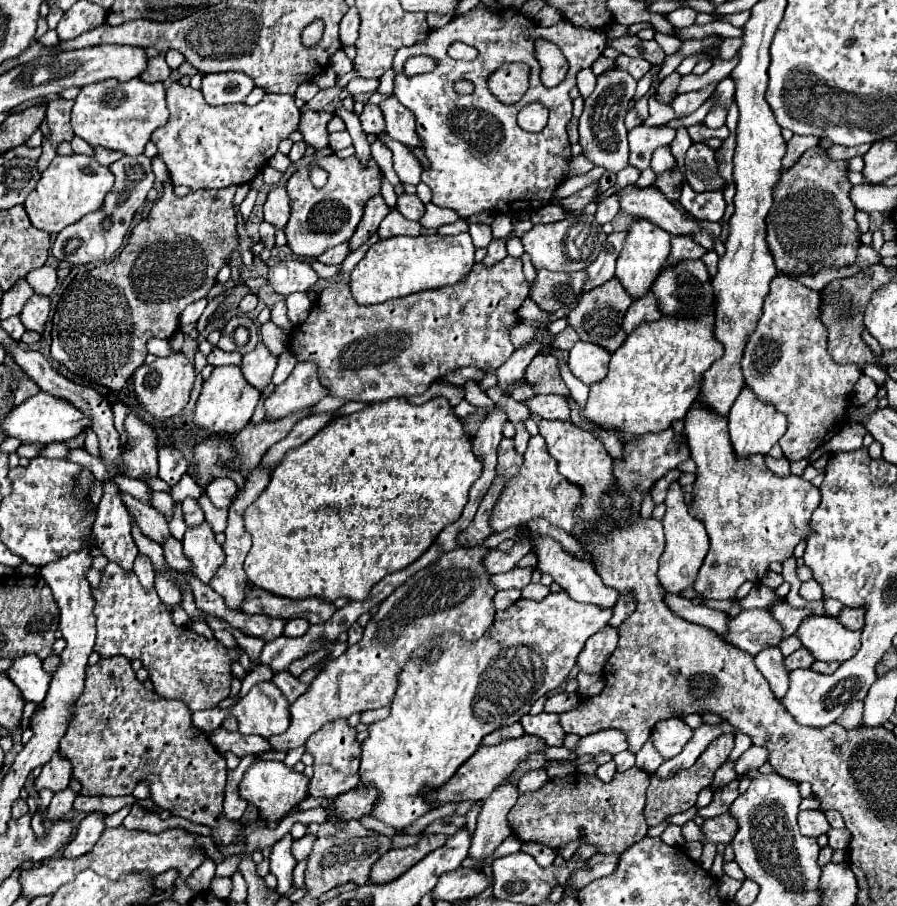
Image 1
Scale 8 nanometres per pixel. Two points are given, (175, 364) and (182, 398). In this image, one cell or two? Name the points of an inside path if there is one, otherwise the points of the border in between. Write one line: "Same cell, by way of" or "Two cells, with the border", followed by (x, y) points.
Same cell, by way of (178, 381)

